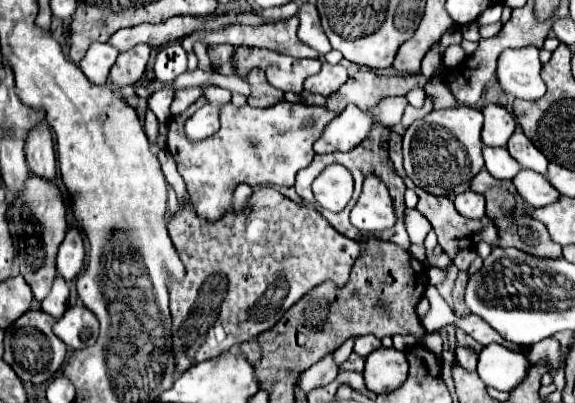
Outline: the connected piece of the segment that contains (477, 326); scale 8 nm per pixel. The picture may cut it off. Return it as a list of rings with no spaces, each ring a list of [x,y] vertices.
[[[464,316],[464,318],[458,318],[456,320],[456,326],[462,328],[464,332],[468,332],[476,342],[480,342],[482,346],[488,346],[492,342],[496,344],[502,344],[506,348],[514,348],[514,352],[522,352],[526,354],[526,348],[518,346],[518,344],[510,344],[508,340],[502,340],[502,336],[498,336],[498,332],[494,332],[494,328],[490,328],[490,324],[486,324],[480,316]]]

